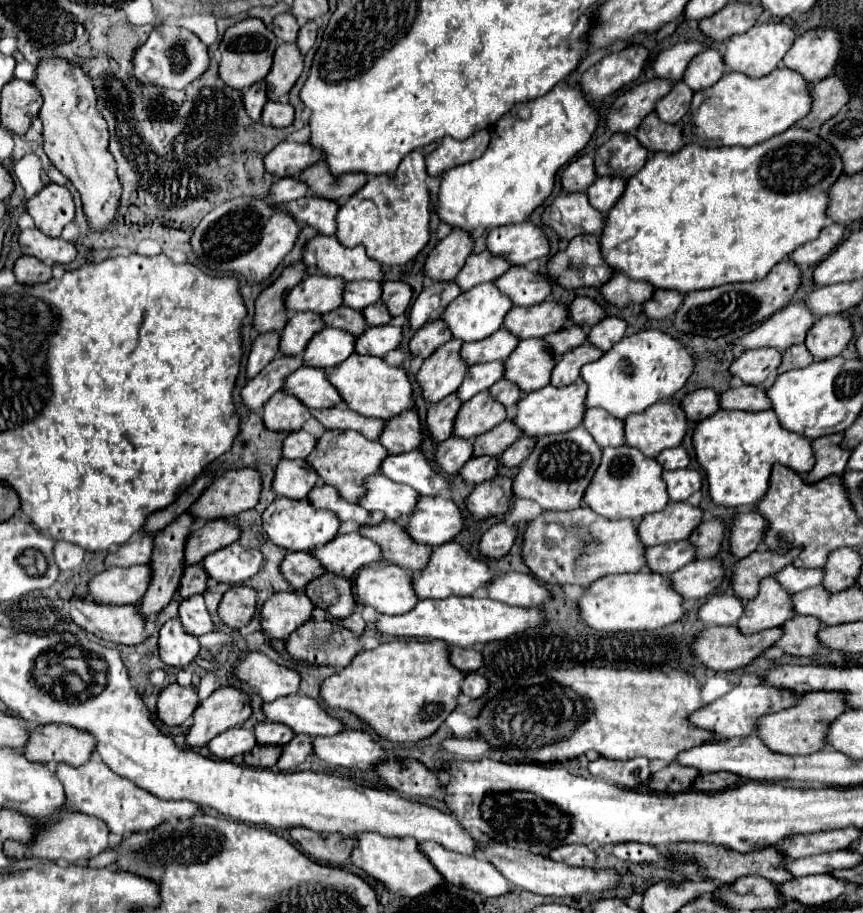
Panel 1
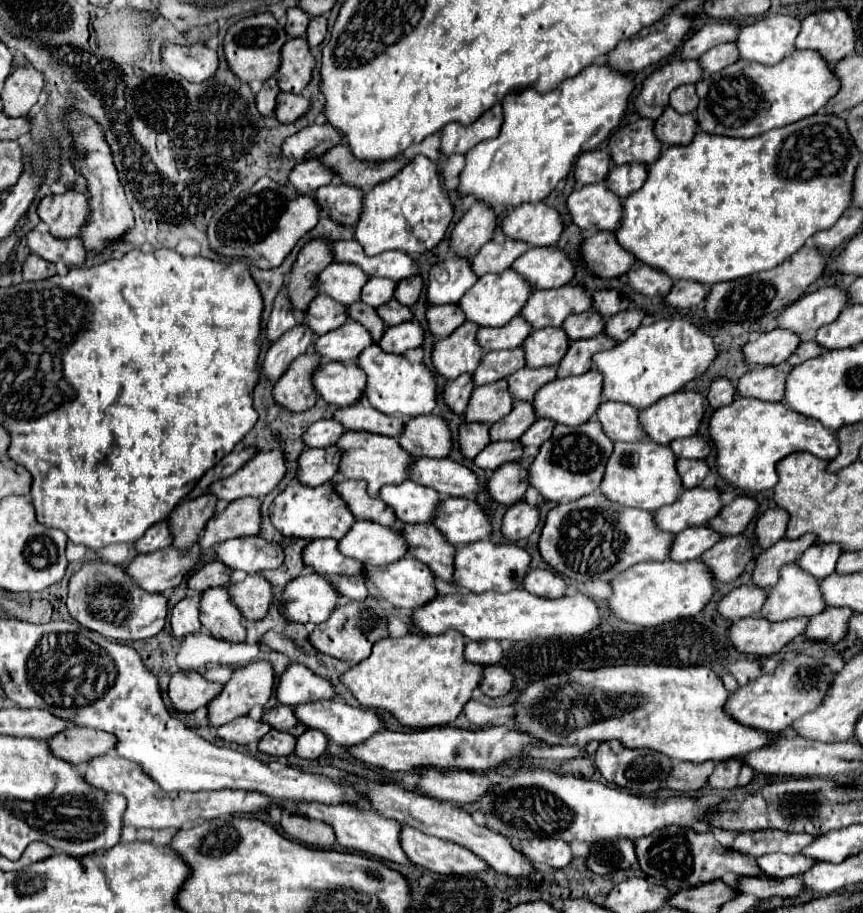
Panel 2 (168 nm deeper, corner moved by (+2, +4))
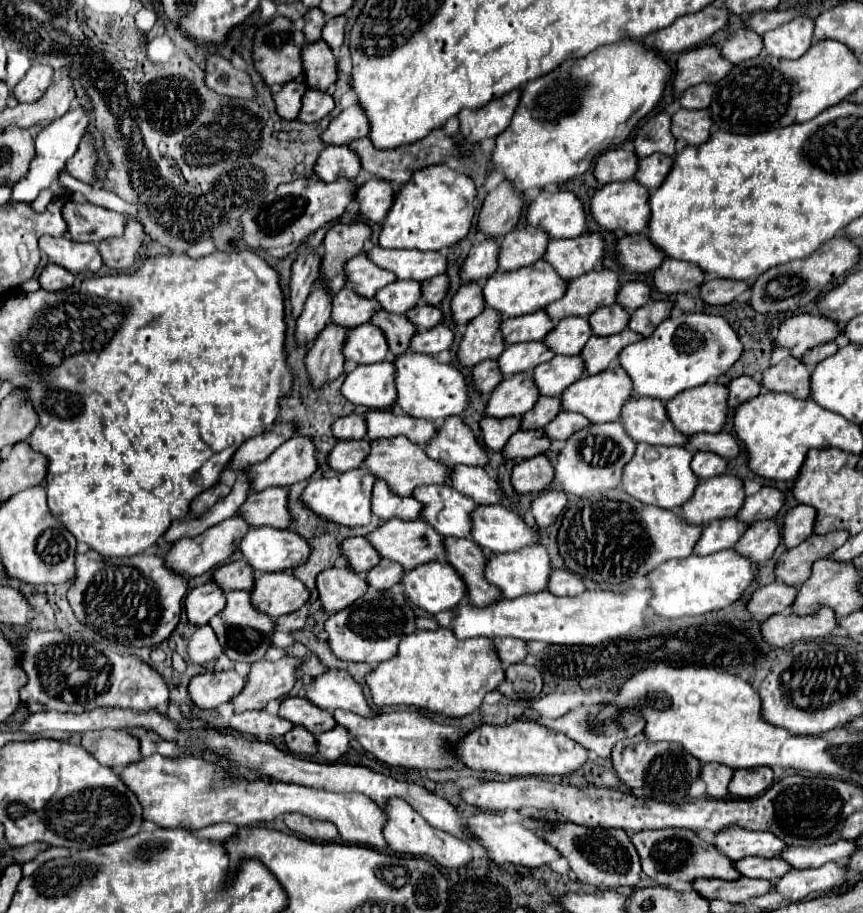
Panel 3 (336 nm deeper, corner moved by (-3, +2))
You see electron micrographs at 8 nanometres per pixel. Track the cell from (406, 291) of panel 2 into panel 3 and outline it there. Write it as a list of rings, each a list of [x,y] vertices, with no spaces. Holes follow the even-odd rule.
[[[444,274],[440,276],[434,276],[426,282],[422,282],[422,296],[420,296],[420,302],[424,304],[430,304],[430,306],[438,306],[444,298],[448,290],[448,278]]]

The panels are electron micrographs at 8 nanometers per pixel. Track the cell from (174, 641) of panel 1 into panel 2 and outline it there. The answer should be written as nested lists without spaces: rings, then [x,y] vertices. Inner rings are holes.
[[[195,594],[193,598],[183,598],[173,606],[171,628],[173,628],[175,636],[187,636],[191,632],[201,630],[199,600],[201,600],[201,594]]]

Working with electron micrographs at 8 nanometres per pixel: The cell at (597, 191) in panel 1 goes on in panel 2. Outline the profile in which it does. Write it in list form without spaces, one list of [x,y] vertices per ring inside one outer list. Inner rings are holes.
[[[633,162],[633,164],[623,164],[615,166],[609,176],[607,176],[607,186],[621,198],[627,198],[635,190],[639,190],[647,178],[647,164]]]

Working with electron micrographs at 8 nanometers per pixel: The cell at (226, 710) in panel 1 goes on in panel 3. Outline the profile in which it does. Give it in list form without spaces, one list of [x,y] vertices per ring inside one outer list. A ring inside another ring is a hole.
[[[284,656],[276,662],[260,660],[252,664],[246,686],[238,696],[230,702],[234,704],[234,714],[242,714],[246,710],[262,710],[270,700],[286,696],[296,682],[296,668],[300,660]]]

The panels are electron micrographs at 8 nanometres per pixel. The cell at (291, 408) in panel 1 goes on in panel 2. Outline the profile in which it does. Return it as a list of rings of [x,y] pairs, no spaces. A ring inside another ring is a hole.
[[[305,352],[293,360],[287,372],[275,384],[273,396],[277,404],[293,412],[309,410],[317,400],[317,392],[313,388],[313,368],[317,364],[321,364],[317,352]]]

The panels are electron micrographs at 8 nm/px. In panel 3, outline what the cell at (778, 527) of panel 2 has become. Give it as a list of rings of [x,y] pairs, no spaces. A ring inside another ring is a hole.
[[[804,504],[790,508],[784,516],[784,528],[782,528],[786,548],[798,546],[804,538],[812,534],[812,528],[814,528],[814,508]]]

